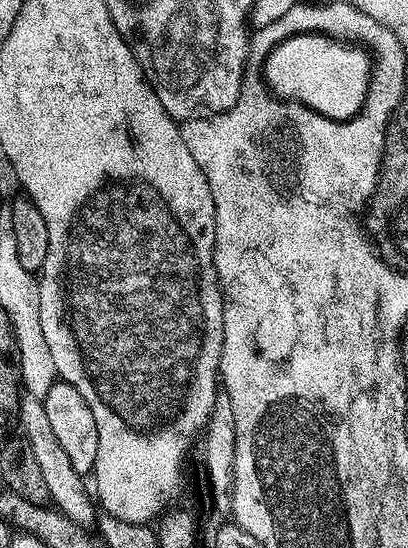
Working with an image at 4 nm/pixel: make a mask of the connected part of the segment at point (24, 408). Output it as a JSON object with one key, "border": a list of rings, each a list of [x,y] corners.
{"border":[[[22,396],[17,403],[16,420],[21,420],[20,432],[25,438],[25,442],[31,447],[31,452],[35,454],[35,460],[39,462],[39,472],[43,474],[43,480],[47,482],[49,501],[64,515],[71,519],[76,525],[92,526],[95,521],[95,501],[85,490],[86,478],[76,473],[68,455],[55,439],[54,430],[51,428],[50,420],[47,419],[47,412],[44,411],[42,398]]]}

